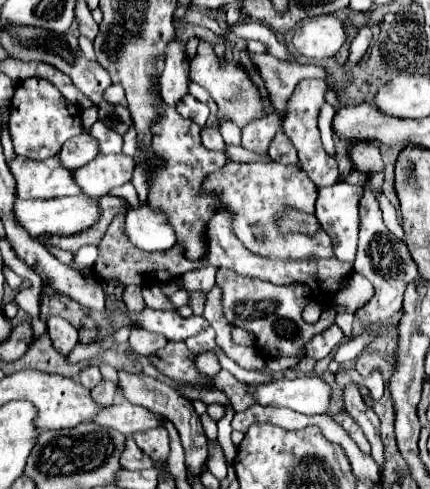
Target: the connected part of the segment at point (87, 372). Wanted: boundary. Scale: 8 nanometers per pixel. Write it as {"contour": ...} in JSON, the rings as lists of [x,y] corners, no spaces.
{"contour":[[[88,366],[88,368],[84,368],[84,370],[80,372],[78,380],[80,380],[80,384],[84,384],[86,388],[92,390],[96,384],[102,382],[102,374],[100,374],[100,370],[98,370],[96,366]]]}

